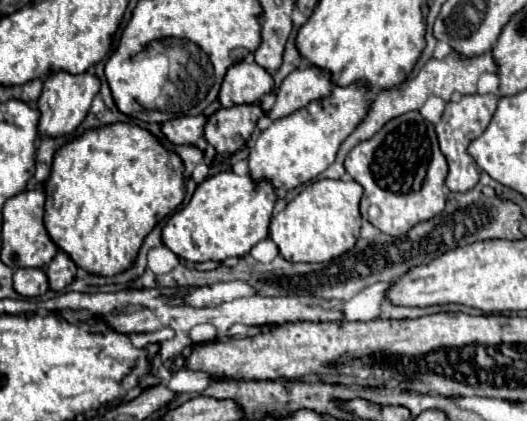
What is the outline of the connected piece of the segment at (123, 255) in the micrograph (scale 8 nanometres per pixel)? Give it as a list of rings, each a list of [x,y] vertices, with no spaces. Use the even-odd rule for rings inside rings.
[[[110,124],[110,126],[102,126],[102,128],[96,128],[96,130],[88,130],[86,134],[82,134],[80,138],[64,144],[58,152],[56,152],[56,158],[52,162],[52,174],[46,182],[46,208],[44,208],[44,226],[48,230],[48,236],[52,238],[52,242],[60,248],[60,250],[66,250],[70,254],[70,258],[74,260],[76,266],[80,266],[82,270],[86,272],[92,272],[92,274],[98,274],[98,276],[116,276],[116,274],[122,274],[126,272],[128,268],[134,266],[136,262],[136,256],[138,256],[138,250],[144,242],[144,238],[150,234],[150,230],[160,222],[164,220],[168,214],[176,212],[176,208],[182,204],[184,200],[184,166],[182,166],[182,160],[178,154],[174,152],[168,152],[150,132],[134,126],[134,124]]]

